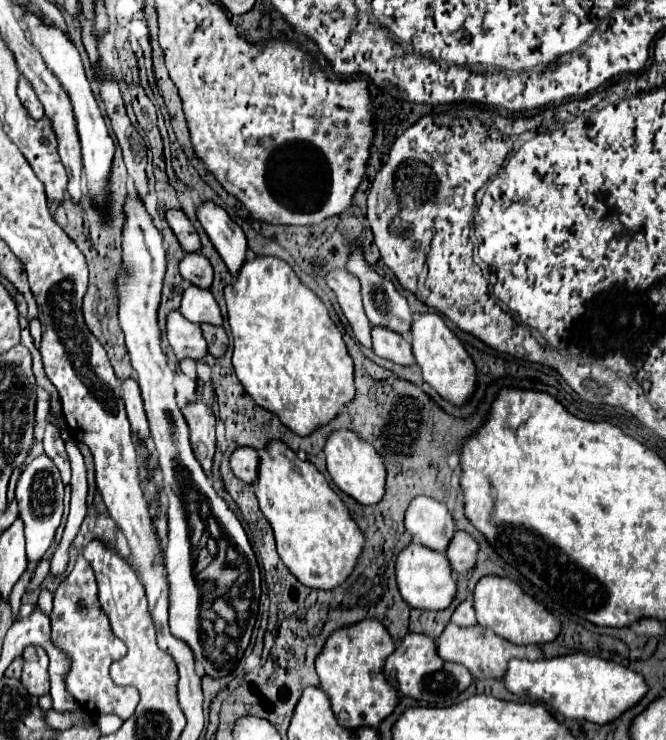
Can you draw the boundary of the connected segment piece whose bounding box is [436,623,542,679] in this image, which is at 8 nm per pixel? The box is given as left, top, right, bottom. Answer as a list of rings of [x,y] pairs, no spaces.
[[[448,623],[444,633],[436,639],[436,645],[438,645],[436,649],[438,649],[440,659],[466,665],[470,669],[470,673],[478,679],[502,677],[508,661],[514,657],[518,657],[518,659],[540,659],[542,657],[542,651],[538,645],[514,645],[510,641],[500,639],[492,629],[486,629],[482,625],[474,625],[474,627],[464,629],[464,627]]]

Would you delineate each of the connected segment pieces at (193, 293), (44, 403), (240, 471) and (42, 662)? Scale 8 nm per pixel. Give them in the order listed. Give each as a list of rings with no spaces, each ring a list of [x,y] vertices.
[[[188,285],[182,293],[180,311],[192,323],[222,325],[220,307],[208,289],[196,289],[196,285]]]
[[[38,391],[38,401],[36,401],[36,423],[48,421],[50,419],[50,403],[48,395],[44,391]]]
[[[238,447],[230,455],[230,469],[232,473],[244,481],[244,483],[254,483],[256,481],[256,469],[258,469],[258,451],[252,447]]]
[[[30,645],[22,653],[24,667],[22,667],[22,685],[34,697],[50,693],[50,679],[48,679],[48,655],[42,647]]]

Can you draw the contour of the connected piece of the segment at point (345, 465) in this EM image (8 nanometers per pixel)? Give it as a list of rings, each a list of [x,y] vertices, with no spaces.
[[[338,429],[338,431],[330,433],[328,439],[326,439],[326,445],[324,445],[324,453],[326,453],[328,473],[330,473],[332,481],[344,493],[354,497],[362,505],[374,505],[382,499],[382,495],[384,495],[384,477],[386,477],[382,457],[376,453],[376,449],[368,441],[360,439],[358,433],[350,431],[350,429]]]

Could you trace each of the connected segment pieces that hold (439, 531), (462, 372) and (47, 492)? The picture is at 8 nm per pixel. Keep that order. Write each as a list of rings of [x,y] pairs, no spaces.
[[[426,495],[414,497],[406,509],[406,531],[420,545],[444,553],[456,527],[446,505]]]
[[[416,313],[412,317],[412,353],[416,363],[422,369],[424,381],[430,383],[444,399],[454,405],[462,405],[476,387],[476,367],[470,355],[466,353],[462,341],[452,333],[438,313]]]
[[[46,453],[38,455],[24,467],[20,481],[16,485],[16,499],[20,507],[20,517],[24,521],[28,561],[38,563],[54,539],[64,509],[64,483],[60,479],[60,471],[56,469],[56,465],[52,465],[52,459]]]

